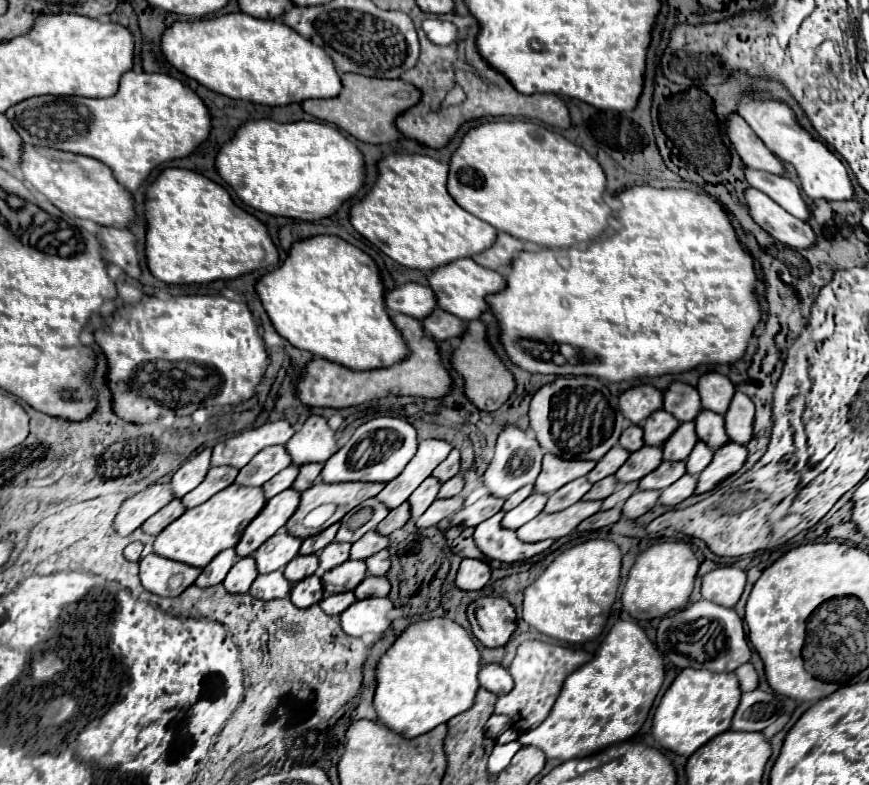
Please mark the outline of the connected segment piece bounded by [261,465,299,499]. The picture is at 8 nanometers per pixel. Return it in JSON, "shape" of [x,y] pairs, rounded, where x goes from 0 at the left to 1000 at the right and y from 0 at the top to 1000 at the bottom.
{"shape":[[[335,592],[335,595],[330,595],[330,597],[326,597],[326,600],[321,600],[314,610],[310,610],[307,615],[303,615],[303,631],[305,631],[305,636],[312,636],[312,633],[316,633],[319,628],[323,628],[323,625],[328,625],[328,623],[333,623],[335,620],[335,615],[339,613],[339,605],[344,603],[344,595],[339,595],[339,592]]]}

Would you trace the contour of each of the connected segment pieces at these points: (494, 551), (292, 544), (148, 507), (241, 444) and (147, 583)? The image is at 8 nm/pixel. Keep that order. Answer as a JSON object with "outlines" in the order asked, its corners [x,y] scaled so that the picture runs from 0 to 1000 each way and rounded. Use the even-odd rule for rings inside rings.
{"outlines":[[[[579,654],[567,656],[551,666],[544,676],[544,689],[560,712],[570,712],[577,717],[597,717],[634,697],[636,689],[597,692],[597,687],[593,687],[593,676],[579,676],[579,671],[574,671],[577,659]]],[[[321,676],[314,684],[310,684],[293,704],[291,712],[296,717],[296,730],[305,732],[319,725],[326,725],[335,712],[342,710],[346,687],[339,687],[337,682],[330,682],[330,676]]],[[[171,618],[167,625],[148,633],[132,661],[132,676],[137,682],[148,682],[155,674],[160,674],[174,656],[178,656],[183,648],[188,648],[199,636],[194,618]]],[[[316,536],[305,539],[296,546],[280,549],[270,557],[264,557],[259,562],[252,562],[245,569],[243,577],[243,595],[266,592],[266,595],[280,595],[291,580],[296,580],[300,572],[312,567],[326,567],[339,549],[330,536]]],[[[171,704],[169,710],[165,710],[160,715],[162,725],[160,725],[160,735],[162,735],[162,743],[169,753],[183,758],[183,761],[201,761],[206,758],[211,750],[215,750],[217,745],[222,745],[222,740],[227,738],[227,732],[231,730],[231,725],[222,725],[222,722],[215,722],[211,717],[201,717],[197,712],[188,712],[178,704]],[[201,732],[208,732],[211,740],[204,750],[197,750],[194,748],[194,740],[197,735]]]]}

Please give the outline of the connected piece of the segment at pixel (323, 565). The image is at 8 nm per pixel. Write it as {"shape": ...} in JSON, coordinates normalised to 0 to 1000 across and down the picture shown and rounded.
{"shape":[[[381,692],[381,694],[376,694],[367,707],[367,725],[362,727],[362,732],[369,735],[379,725],[397,717],[399,710],[402,710],[402,699],[404,699],[404,692]]]}

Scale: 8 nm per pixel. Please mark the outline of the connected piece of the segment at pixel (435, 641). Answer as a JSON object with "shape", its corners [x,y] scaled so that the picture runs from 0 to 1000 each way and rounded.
{"shape":[[[501,786],[491,791],[482,791],[468,799],[461,811],[445,827],[434,847],[434,875],[429,901],[434,906],[434,916],[448,926],[452,934],[464,936],[468,941],[482,939],[507,921],[514,921],[519,913],[537,906],[544,898],[547,883],[551,878],[549,857],[554,852],[554,832],[547,824],[542,809],[519,789]]]}

